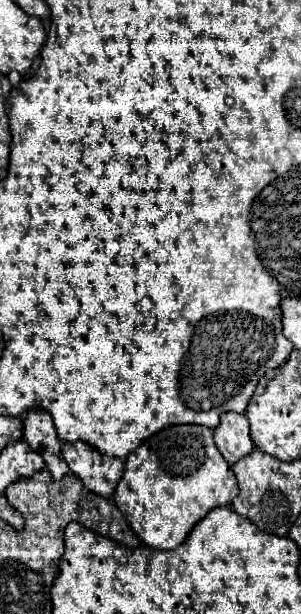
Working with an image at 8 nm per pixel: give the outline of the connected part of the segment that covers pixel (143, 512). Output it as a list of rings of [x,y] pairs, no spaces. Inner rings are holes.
[[[182,424],[150,436],[138,450],[128,454],[114,502],[144,546],[176,550],[210,508],[230,506],[238,492],[236,476],[218,452],[212,430]]]

